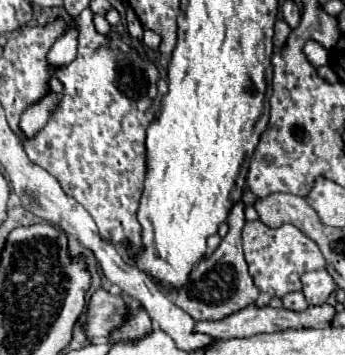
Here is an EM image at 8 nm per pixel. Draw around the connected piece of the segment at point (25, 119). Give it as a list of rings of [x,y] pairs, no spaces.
[[[53,79],[51,81],[51,93],[43,101],[35,103],[33,107],[29,107],[23,113],[23,117],[21,117],[21,129],[23,129],[23,133],[27,137],[33,137],[47,123],[47,119],[51,115],[51,109],[55,109],[55,105],[59,101],[59,93],[61,93],[61,85],[59,85],[59,81]]]

